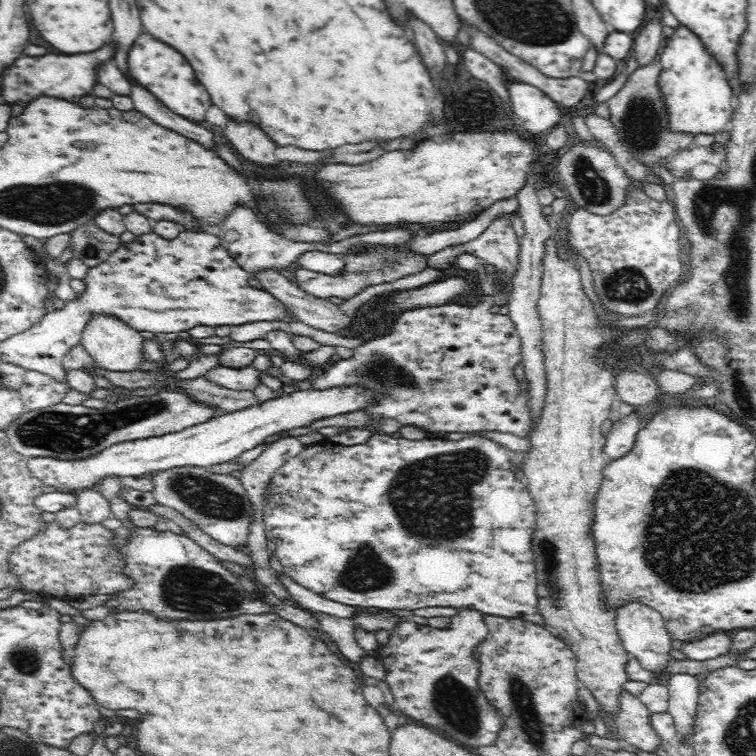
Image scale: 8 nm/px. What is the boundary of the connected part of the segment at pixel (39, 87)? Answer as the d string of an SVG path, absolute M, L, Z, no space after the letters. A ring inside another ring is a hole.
M106 46L98 52L84 54L84 56L56 56L48 53L48 56L22 56L14 59L14 64L6 67L2 74L4 98L8 102L35 101L38 97L64 98L68 102L78 102L84 94L90 94L94 86L94 68L96 62L106 62L112 58L112 48Z

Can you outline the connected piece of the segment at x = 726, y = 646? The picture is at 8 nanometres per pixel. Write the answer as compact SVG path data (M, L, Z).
M717 632L708 634L706 637L692 642L680 642L684 654L690 660L705 661L711 658L718 658L728 654L732 650L734 635L732 632Z

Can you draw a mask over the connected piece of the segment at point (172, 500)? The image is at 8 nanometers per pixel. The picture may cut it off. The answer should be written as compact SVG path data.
M182 466L166 472L156 472L149 476L153 484L153 496L157 502L175 508L186 518L225 545L242 545L250 534L254 506L243 487L241 479L232 475L210 473L209 467Z

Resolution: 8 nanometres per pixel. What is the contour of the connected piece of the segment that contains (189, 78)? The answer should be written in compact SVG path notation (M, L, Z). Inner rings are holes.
M142 34L130 52L130 70L138 78L138 82L154 92L154 96L158 96L173 113L191 121L204 122L212 102L208 102L208 92L204 90L204 86L200 86L200 82L196 82L192 66L184 62L184 56L178 50L152 38L150 34Z

